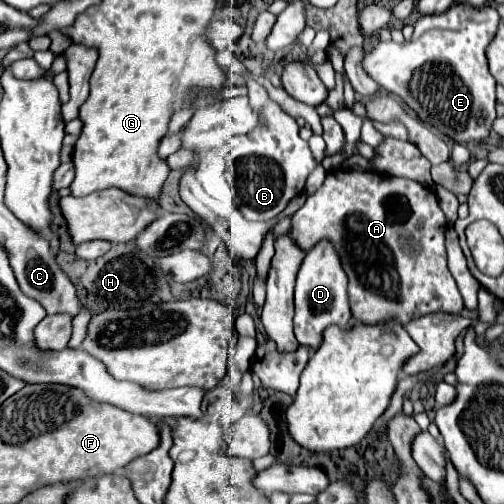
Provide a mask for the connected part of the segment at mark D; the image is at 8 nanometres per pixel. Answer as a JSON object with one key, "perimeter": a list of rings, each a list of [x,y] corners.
{"perimeter":[[[329,240],[317,242],[305,256],[295,284],[295,316],[293,316],[293,328],[295,338],[299,344],[307,344],[313,350],[321,344],[321,334],[327,326],[347,326],[351,320],[351,306],[349,306],[349,294],[347,294],[347,274],[341,266],[341,258],[335,250],[335,246]]]}

